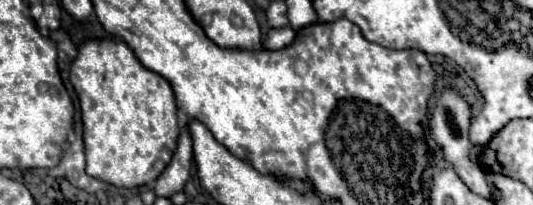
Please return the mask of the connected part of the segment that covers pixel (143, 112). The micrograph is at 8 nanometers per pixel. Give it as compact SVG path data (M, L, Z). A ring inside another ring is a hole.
M87 39L71 63L71 83L81 101L87 173L117 187L155 181L179 139L173 89L165 77L147 69L121 39Z

